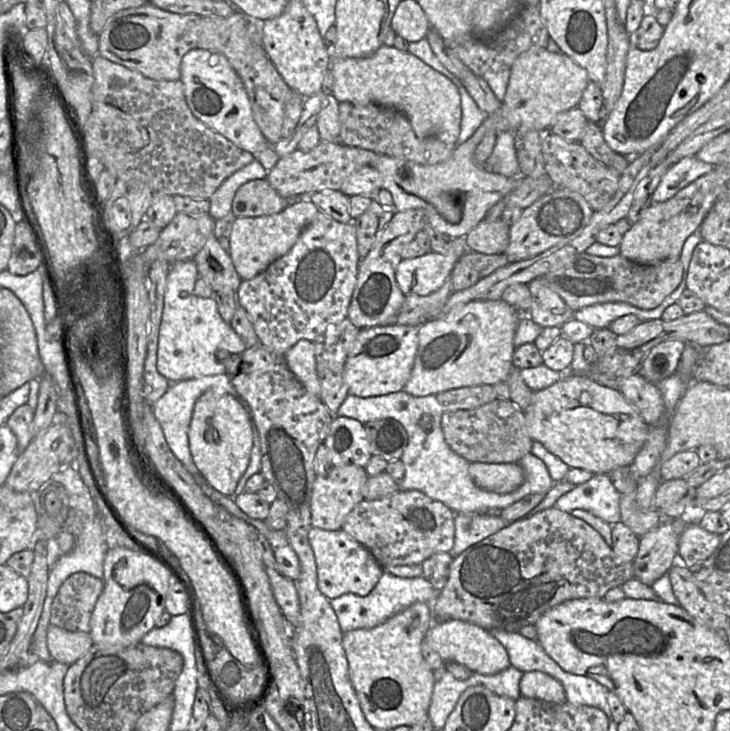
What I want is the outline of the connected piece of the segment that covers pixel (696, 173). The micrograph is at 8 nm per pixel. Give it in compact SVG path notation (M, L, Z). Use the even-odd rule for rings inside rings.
M688 156L672 164L653 193L653 202L664 202L699 177L709 173L714 166L696 156Z

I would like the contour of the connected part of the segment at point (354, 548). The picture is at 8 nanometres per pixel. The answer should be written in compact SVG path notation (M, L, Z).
M312 527L308 539L316 561L318 588L326 598L332 600L346 593L364 597L375 588L383 568L367 548L342 529L329 531Z

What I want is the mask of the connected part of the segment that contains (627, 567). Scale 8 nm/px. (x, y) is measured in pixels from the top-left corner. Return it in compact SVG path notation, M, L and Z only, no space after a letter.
M551 507L539 511L529 517L525 517L510 523L508 526L490 535L479 543L467 548L458 556L454 557L449 568L448 580L444 588L437 591L437 597L432 603L432 612L438 621L461 620L472 623L486 631L499 629L507 632L518 633L519 630L528 625L535 625L538 619L549 609L569 600L582 598L601 598L613 588L634 578L633 562L624 560L609 547L597 531L581 519L568 512Z

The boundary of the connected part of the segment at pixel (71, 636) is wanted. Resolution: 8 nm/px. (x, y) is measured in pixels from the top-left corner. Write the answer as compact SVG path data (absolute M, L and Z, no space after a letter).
M52 624L47 628L47 647L54 661L71 665L93 644L90 633L72 632Z

